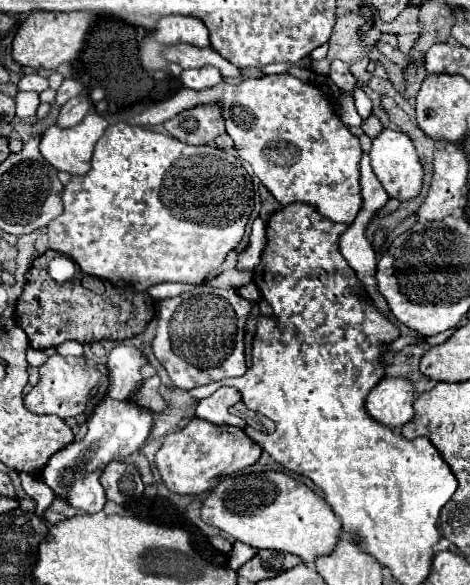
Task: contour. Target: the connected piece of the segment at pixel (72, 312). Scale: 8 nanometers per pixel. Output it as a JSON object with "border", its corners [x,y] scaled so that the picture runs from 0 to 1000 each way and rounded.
{"border":[[[111,427],[94,431],[89,438],[81,438],[68,448],[68,458],[55,465],[55,485],[47,496],[47,506],[34,516],[34,537],[38,537],[38,557],[51,561],[68,595],[115,595],[136,581],[166,581],[166,585],[204,585],[204,581],[264,581],[264,578],[281,578],[289,571],[298,571],[298,564],[306,564],[315,557],[315,550],[328,544],[332,537],[332,516],[319,509],[315,503],[298,503],[285,496],[268,496],[268,492],[251,492],[243,485],[230,482],[230,492],[221,503],[200,503],[191,496],[183,496],[170,485],[170,468],[157,472],[145,482],[115,482],[102,468],[102,448],[115,441],[119,434]]]}

